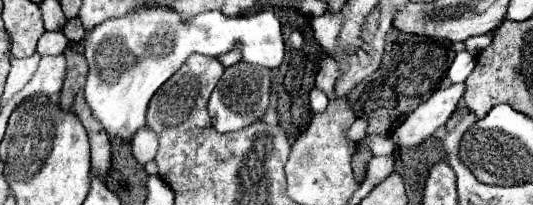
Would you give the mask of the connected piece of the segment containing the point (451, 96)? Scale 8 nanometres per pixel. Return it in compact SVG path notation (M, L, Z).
M452 84L448 88L436 90L424 104L420 104L392 134L398 148L414 148L426 138L430 138L456 110L466 84Z

